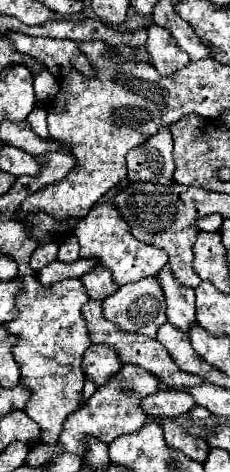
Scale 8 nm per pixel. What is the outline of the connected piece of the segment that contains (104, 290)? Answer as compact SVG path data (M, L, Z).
M95 266L91 272L87 272L85 276L79 278L85 288L87 288L87 294L89 298L93 300L103 300L107 298L109 294L113 294L119 286L111 280L111 274L109 270L101 270L101 266Z

